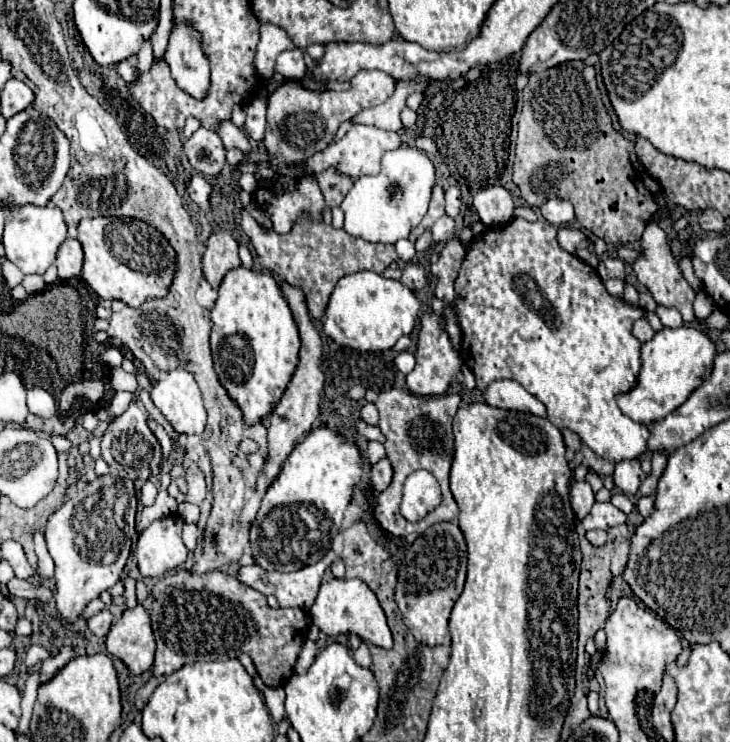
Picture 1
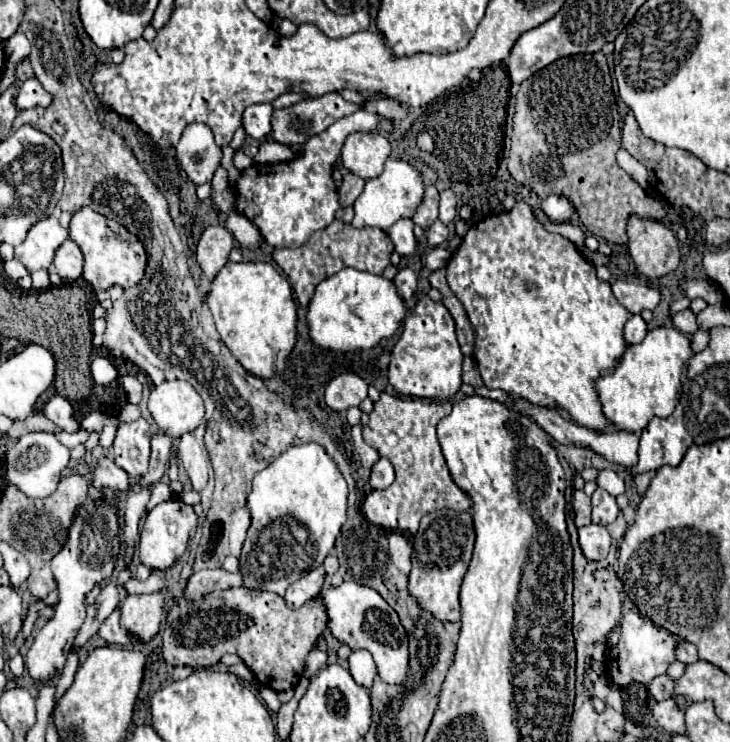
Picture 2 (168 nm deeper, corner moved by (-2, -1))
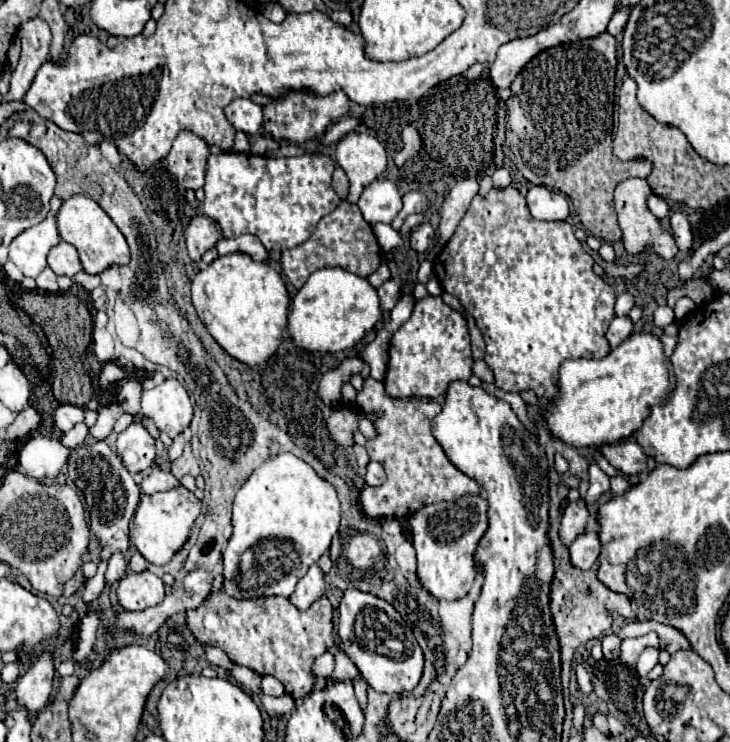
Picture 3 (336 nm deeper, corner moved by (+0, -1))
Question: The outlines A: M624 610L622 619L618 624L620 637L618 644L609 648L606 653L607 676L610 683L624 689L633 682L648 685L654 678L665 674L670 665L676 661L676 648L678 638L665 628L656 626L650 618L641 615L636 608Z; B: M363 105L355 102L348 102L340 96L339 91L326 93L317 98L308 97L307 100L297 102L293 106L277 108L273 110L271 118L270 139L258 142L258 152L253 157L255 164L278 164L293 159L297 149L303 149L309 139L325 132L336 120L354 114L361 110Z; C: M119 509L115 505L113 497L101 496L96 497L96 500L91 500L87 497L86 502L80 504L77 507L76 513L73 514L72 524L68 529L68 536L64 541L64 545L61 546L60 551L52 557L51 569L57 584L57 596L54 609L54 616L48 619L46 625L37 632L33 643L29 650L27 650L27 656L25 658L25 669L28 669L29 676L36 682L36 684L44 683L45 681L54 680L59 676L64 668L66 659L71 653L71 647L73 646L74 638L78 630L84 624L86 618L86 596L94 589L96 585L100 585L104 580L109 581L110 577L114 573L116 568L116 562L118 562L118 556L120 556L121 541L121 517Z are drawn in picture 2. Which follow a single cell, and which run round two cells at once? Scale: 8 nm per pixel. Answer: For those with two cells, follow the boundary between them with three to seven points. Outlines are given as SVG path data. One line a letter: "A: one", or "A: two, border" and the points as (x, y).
A: one
B: two, border (269, 139), (289, 145), (295, 150)
C: one

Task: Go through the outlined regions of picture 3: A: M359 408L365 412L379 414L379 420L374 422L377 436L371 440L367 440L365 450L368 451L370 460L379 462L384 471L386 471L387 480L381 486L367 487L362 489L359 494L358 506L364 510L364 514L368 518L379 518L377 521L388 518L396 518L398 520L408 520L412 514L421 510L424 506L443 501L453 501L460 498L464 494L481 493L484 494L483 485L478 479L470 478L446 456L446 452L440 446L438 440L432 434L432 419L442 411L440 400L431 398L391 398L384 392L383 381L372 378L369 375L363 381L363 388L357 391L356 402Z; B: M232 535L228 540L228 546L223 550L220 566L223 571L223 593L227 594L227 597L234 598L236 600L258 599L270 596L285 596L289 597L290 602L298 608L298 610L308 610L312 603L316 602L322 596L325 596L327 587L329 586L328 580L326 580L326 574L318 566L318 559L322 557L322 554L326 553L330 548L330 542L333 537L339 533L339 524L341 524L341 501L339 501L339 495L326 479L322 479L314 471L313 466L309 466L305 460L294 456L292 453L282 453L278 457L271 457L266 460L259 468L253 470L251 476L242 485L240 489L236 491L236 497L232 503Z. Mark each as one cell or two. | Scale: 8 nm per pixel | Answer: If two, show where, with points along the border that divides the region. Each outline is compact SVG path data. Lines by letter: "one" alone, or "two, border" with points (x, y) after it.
A: one
B: two, border (316, 563), (297, 581), (293, 592), (288, 596)

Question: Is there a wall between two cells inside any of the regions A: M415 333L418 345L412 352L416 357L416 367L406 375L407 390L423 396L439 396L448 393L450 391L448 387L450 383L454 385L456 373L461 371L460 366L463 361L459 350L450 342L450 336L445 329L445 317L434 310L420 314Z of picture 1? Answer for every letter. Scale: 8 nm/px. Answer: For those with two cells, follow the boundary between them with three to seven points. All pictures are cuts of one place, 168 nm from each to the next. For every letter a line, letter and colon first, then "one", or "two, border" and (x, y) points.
A: one

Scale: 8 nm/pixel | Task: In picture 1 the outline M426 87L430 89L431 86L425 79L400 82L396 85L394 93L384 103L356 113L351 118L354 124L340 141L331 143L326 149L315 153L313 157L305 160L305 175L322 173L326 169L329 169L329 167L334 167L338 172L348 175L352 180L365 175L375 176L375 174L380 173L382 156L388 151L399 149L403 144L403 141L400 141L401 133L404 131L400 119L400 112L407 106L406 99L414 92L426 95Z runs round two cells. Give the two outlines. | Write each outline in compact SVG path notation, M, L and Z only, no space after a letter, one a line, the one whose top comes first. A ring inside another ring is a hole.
M425 79L400 82L396 85L394 93L392 93L384 103L363 109L362 112L356 113L356 115L351 118L352 123L371 125L379 127L379 129L385 129L385 131L402 133L404 128L401 123L400 112L407 106L406 99L414 92L426 95L426 87L430 89L431 86Z
M353 124L340 141L331 143L326 149L305 160L305 175L322 173L329 167L334 167L352 180L365 175L375 176L381 171L382 156L386 152L399 149L402 146L403 141L400 141L400 136L402 135L399 132L385 131L385 129L371 125Z

